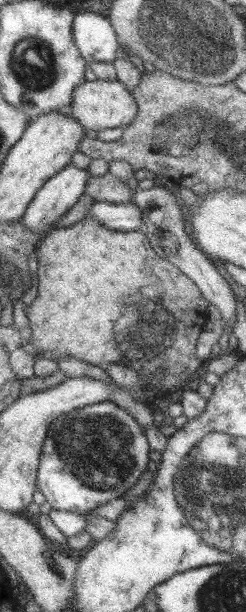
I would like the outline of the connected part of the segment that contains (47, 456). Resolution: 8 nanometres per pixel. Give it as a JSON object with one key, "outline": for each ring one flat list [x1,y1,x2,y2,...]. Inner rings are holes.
{"outline":[[108,399,71,410,53,420,47,428,39,453,36,488,42,493,52,509,75,513,88,513,101,503,121,498,147,467,150,446,143,428,125,409]]}

